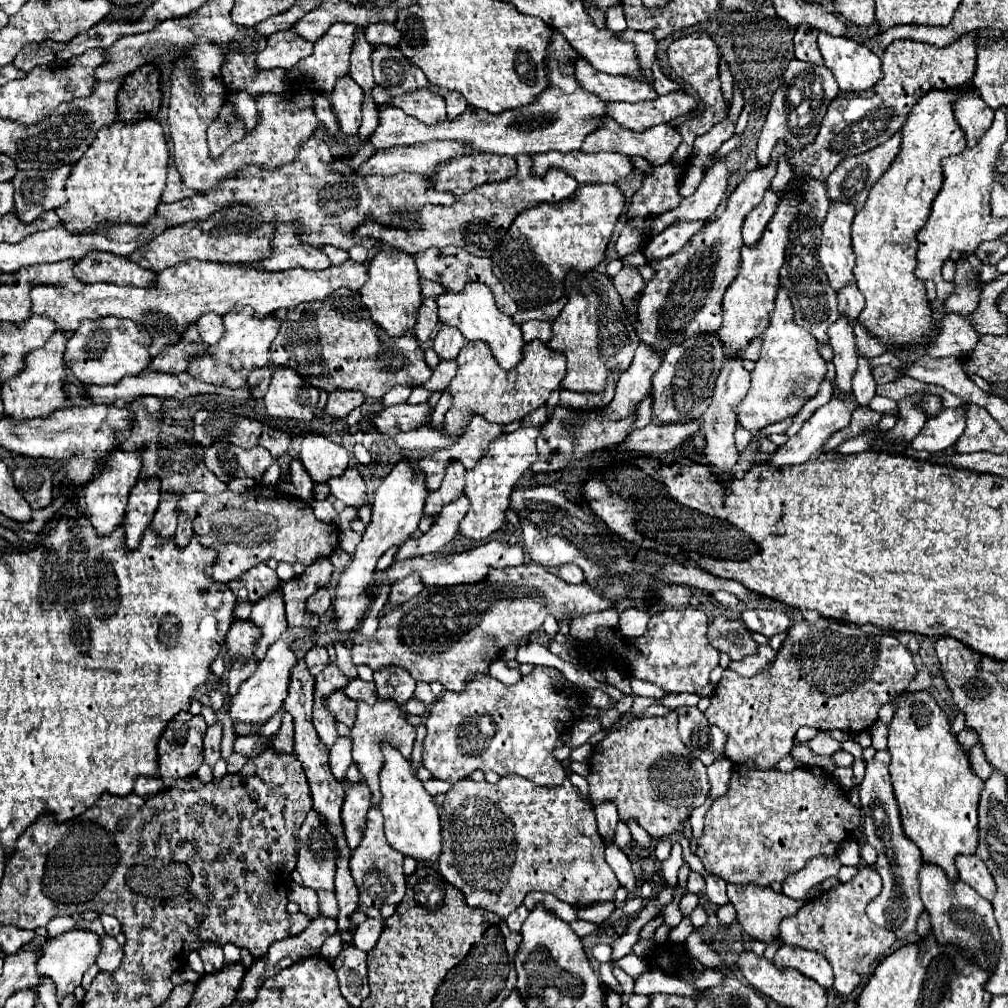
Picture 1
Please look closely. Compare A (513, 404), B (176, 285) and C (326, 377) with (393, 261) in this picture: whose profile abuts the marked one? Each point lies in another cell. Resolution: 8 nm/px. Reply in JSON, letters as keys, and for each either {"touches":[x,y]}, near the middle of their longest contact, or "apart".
{"A":"apart","B":{"touches":[366,279]},"C":{"touches":[377,324]}}

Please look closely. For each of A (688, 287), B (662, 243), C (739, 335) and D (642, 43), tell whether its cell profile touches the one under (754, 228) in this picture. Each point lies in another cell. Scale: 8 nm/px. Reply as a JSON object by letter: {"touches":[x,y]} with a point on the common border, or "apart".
{"A":{"touches":[748,214]},"B":"apart","C":{"touches":[766,227]},"D":"apart"}

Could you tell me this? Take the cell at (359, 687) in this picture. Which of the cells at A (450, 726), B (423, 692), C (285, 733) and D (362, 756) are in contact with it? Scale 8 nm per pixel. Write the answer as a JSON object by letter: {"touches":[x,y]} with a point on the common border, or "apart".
{"A":"apart","B":"apart","C":"apart","D":{"touches":[367,702]}}

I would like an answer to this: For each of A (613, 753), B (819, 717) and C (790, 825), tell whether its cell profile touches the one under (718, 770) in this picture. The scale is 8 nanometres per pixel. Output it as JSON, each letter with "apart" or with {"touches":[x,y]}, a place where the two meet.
{"A":{"touches":[708,780]},"B":{"touches":[731,760]},"C":{"touches":[729,785]}}

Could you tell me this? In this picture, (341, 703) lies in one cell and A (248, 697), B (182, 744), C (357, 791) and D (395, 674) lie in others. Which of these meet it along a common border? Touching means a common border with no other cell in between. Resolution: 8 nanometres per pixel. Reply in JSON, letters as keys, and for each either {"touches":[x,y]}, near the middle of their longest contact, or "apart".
{"A":"apart","B":"apart","C":"apart","D":"apart"}

